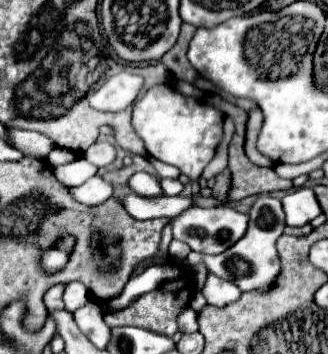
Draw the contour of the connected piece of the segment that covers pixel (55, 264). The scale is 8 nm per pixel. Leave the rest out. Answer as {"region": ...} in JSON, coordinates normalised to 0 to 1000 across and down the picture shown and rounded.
{"region":[[[195,672],[177,701],[159,701],[152,712],[140,712],[134,729],[128,729],[134,763],[140,763],[140,768],[177,768],[177,763],[189,763],[195,746],[207,740],[213,712],[220,712],[220,689],[226,689],[226,678]]]}

